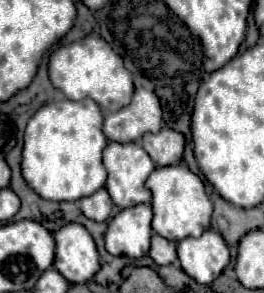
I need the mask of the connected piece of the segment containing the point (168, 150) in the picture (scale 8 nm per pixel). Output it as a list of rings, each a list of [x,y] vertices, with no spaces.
[[[161,128],[157,134],[145,134],[139,144],[151,156],[155,166],[181,164],[185,138],[171,128]]]

